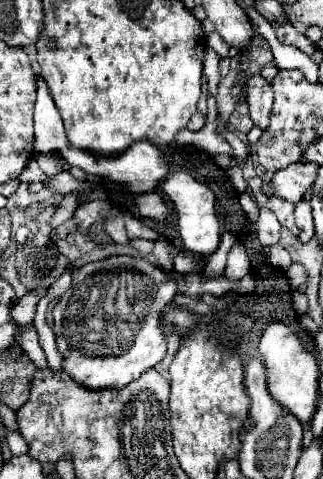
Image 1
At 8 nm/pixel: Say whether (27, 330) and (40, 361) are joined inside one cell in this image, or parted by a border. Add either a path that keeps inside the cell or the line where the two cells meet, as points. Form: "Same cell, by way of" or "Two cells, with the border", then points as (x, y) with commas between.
Same cell, by way of (27, 344)

